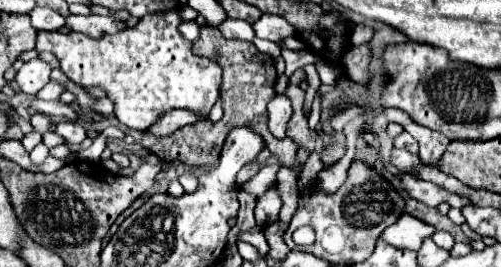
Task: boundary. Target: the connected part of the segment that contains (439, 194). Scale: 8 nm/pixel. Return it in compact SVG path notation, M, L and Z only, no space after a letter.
M411 173L401 175L401 181L403 181L403 185L405 185L405 189L409 191L411 197L423 201L429 207L437 207L441 203L447 203L451 207L461 209L465 205L471 205L471 201L467 197L461 197L457 193L451 193L451 191L443 189L441 185L435 185L435 183L429 183L429 181L421 181L421 179L413 177Z

